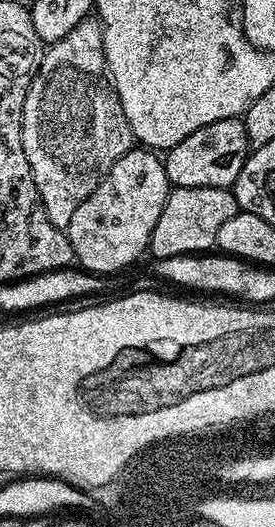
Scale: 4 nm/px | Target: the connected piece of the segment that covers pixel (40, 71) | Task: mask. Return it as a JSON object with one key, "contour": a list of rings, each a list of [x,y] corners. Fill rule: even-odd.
{"contour":[[[88,17],[80,21],[77,29],[73,29],[70,33],[65,33],[65,37],[61,37],[61,41],[50,44],[44,50],[41,65],[35,71],[35,76],[31,78],[31,84],[23,102],[23,152],[29,161],[29,169],[33,173],[33,181],[37,185],[37,193],[41,193],[41,201],[45,205],[45,213],[49,217],[49,221],[53,221],[53,225],[57,225],[58,227],[67,228],[77,207],[97,189],[98,183],[109,173],[114,163],[123,154],[131,150],[132,147],[133,136],[131,134],[131,126],[121,109],[119,98],[115,96],[109,82],[107,62],[103,56],[103,26],[99,23],[98,18]]]}

